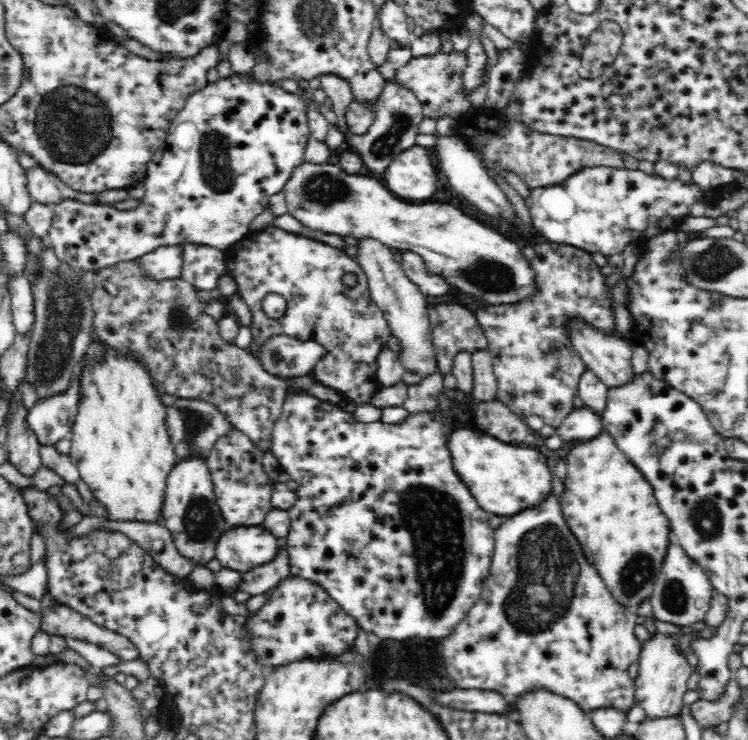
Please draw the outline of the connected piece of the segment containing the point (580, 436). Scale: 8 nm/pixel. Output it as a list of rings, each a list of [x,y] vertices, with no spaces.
[[[583,405],[573,408],[573,412],[556,429],[556,433],[564,442],[563,446],[568,446],[570,442],[582,442],[600,434],[602,416],[592,413],[590,408]]]

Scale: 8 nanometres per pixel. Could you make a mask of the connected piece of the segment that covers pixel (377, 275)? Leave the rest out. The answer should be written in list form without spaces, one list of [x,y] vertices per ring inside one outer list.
[[[366,237],[366,240],[360,240],[358,264],[366,272],[371,299],[384,313],[391,334],[400,340],[402,351],[399,353],[399,358],[404,369],[418,373],[424,379],[438,372],[436,351],[433,350],[432,335],[429,332],[429,307],[423,291],[407,277],[403,266],[394,260],[390,247],[384,246],[384,243],[378,242],[375,238]]]

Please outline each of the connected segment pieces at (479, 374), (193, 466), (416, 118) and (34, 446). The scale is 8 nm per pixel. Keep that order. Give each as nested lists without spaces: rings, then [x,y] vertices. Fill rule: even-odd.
[[[486,350],[474,351],[471,362],[473,365],[473,386],[472,395],[478,402],[494,400],[497,395],[498,386],[494,375],[492,358]]]
[[[189,455],[174,464],[166,480],[165,498],[160,513],[162,522],[172,535],[178,552],[193,560],[196,565],[206,565],[215,558],[216,543],[220,535],[230,528],[216,502],[215,484],[204,455]]]
[[[387,80],[375,103],[375,120],[367,132],[361,135],[350,133],[346,141],[362,158],[365,171],[383,174],[394,157],[416,145],[418,124],[424,117],[422,104],[415,94],[398,82]]]
[[[21,400],[16,414],[10,420],[5,444],[9,454],[8,461],[24,476],[33,476],[41,465],[41,444],[36,433],[27,424],[28,414],[29,410]]]

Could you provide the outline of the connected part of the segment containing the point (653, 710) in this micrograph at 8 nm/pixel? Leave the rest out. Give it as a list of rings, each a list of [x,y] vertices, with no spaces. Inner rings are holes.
[[[682,627],[676,635],[657,632],[654,637],[642,644],[640,650],[639,672],[635,678],[635,702],[640,704],[647,718],[670,718],[679,715],[682,696],[687,690],[687,682],[695,667],[691,666],[685,655],[685,644],[693,629]]]

